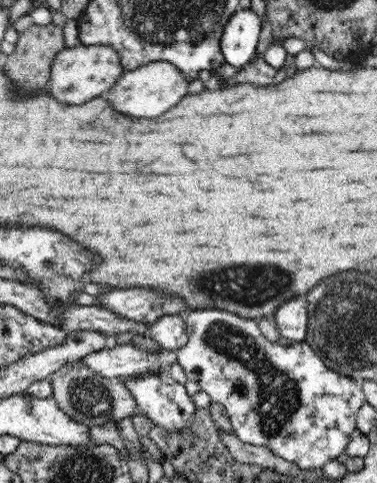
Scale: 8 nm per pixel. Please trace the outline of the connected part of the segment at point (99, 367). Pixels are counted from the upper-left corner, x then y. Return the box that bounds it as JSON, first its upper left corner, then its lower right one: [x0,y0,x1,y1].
[83,342,176,380]

